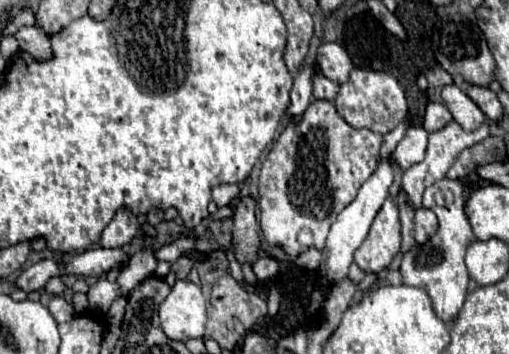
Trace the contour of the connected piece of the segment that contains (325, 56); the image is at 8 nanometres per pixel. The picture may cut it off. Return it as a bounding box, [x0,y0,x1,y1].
[317,42,353,84]

